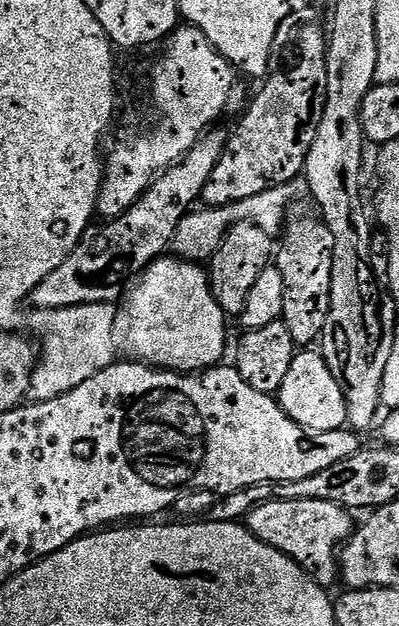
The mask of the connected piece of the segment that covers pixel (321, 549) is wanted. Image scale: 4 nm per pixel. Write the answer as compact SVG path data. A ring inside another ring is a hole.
M318 499L267 501L248 514L246 527L260 541L265 541L295 561L312 580L322 586L332 587L340 577L338 554L354 532L352 517L353 514L338 503L326 503Z

